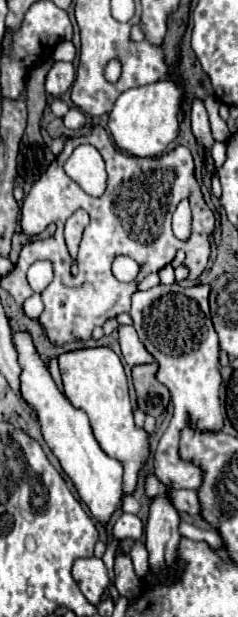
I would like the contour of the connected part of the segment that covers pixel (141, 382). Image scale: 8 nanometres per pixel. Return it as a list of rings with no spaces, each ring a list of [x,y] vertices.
[[[144,364],[144,366],[134,366],[132,368],[132,380],[138,396],[138,406],[152,416],[160,416],[168,402],[170,402],[170,392],[164,384],[156,380],[158,364]]]

